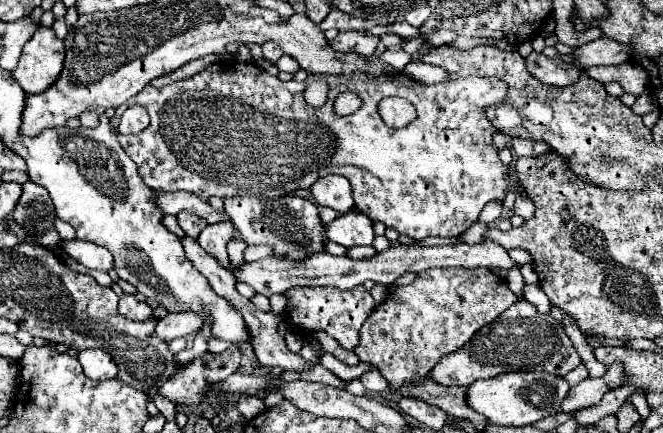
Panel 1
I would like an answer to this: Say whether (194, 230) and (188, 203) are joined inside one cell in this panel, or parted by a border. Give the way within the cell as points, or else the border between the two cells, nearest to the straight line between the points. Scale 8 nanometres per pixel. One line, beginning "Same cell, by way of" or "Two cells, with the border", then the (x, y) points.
Two cells, with the border (175, 215), (183, 211), (189, 212), (190, 214), (196, 214), (196, 216), (200, 216), (200, 218), (203, 218), (205, 221), (208, 221), (209, 223)

